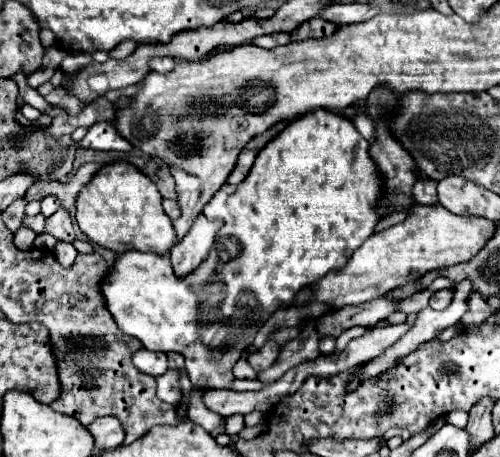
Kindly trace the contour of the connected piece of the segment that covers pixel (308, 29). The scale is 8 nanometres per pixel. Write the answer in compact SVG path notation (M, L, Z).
M317 16L317 18L303 22L299 28L289 32L289 36L293 42L299 42L299 40L309 40L309 38L331 36L335 30L337 30L337 24L331 24L329 20L323 20L321 16Z

